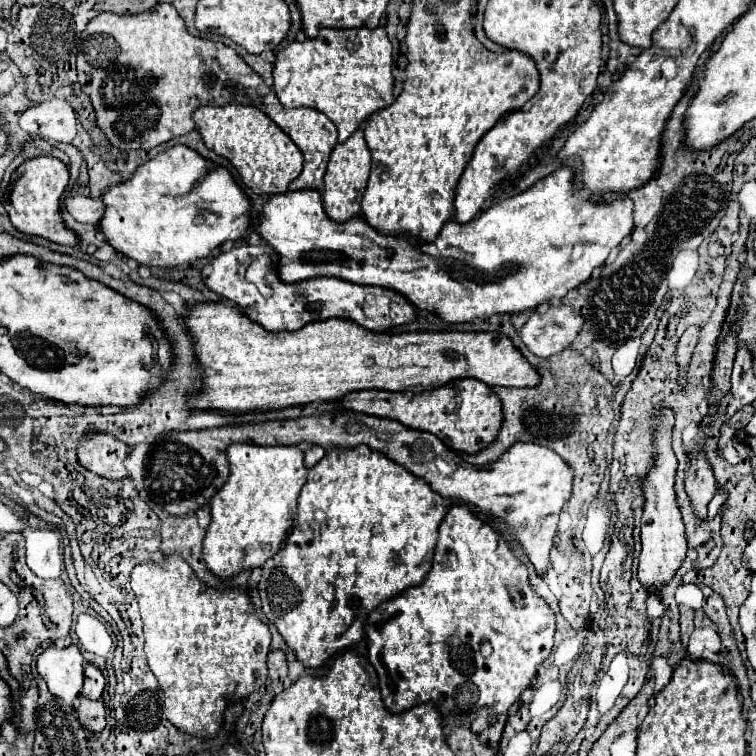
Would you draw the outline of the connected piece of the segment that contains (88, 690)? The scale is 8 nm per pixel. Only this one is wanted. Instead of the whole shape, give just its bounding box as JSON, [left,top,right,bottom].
[81,663,105,699]

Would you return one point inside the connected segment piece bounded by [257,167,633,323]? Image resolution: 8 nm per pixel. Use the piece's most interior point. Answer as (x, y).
(533, 247)

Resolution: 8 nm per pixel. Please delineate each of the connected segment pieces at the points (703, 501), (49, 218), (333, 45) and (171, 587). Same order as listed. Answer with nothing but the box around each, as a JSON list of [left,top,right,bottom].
[[685,453,717,519],[5,157,81,247],[273,27,393,141],[131,555,271,737]]

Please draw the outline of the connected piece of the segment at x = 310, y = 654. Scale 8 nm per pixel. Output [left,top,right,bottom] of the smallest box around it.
[257,445,447,669]

